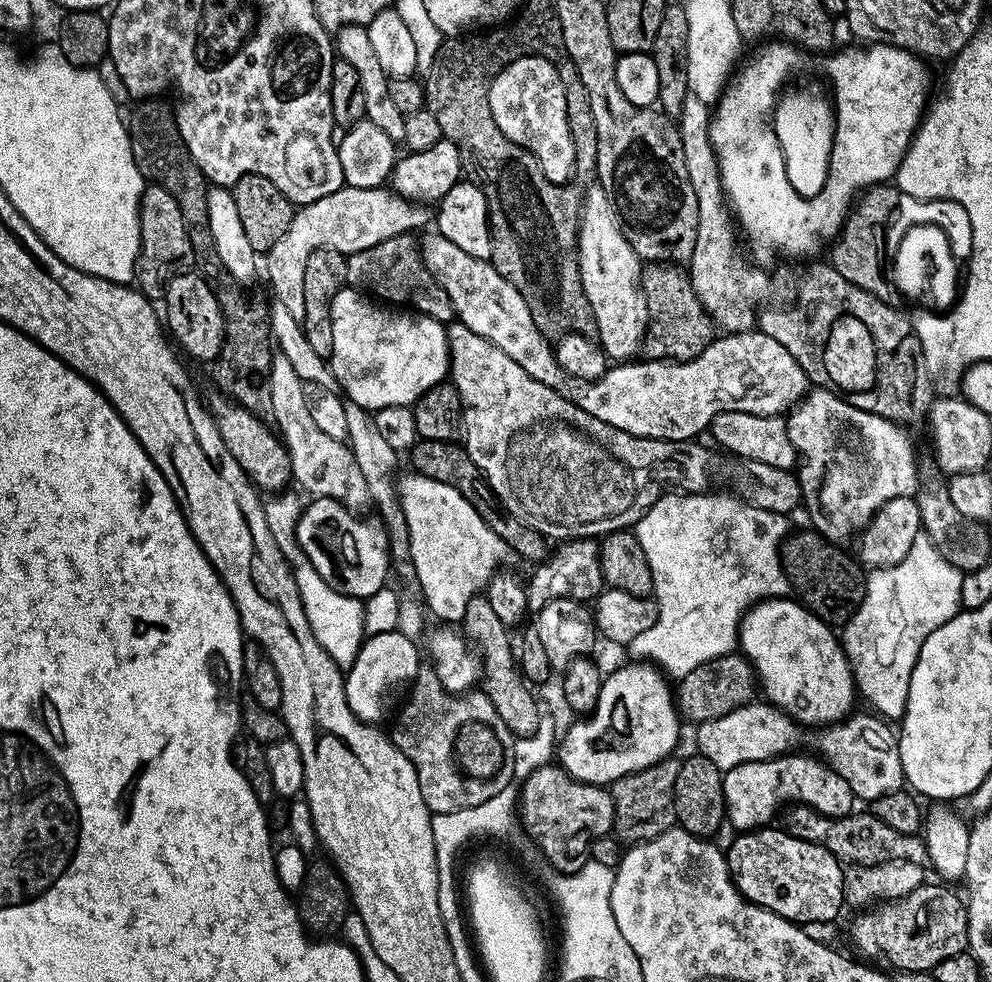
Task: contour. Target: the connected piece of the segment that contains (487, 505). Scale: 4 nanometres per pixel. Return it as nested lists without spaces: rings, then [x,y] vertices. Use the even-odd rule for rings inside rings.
[[[417,439],[416,445],[410,450],[411,456],[411,471],[426,478],[434,478],[434,482],[454,486],[454,490],[458,490],[458,494],[462,494],[462,498],[466,498],[466,502],[470,502],[470,506],[474,506],[474,510],[478,510],[478,514],[482,514],[482,522],[486,522],[486,526],[490,526],[490,530],[494,530],[494,534],[498,534],[498,538],[502,538],[502,542],[506,542],[509,553],[513,557],[521,556],[522,559],[534,560],[533,562],[548,559],[550,555],[549,541],[540,532],[535,532],[530,526],[518,522],[518,518],[514,518],[514,514],[504,511],[499,500],[496,499],[496,495],[492,493],[491,486],[484,481],[478,466],[470,458],[467,448],[456,442],[430,442]]]

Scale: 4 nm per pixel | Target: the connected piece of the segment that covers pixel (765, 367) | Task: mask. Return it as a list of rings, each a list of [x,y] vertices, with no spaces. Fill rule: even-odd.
[[[431,234],[425,240],[419,241],[420,251],[424,258],[426,270],[446,290],[446,294],[452,303],[452,310],[455,319],[461,324],[465,324],[474,334],[486,338],[498,350],[510,354],[530,378],[542,382],[542,386],[550,386],[555,392],[566,393],[570,402],[577,404],[586,414],[614,426],[618,430],[626,430],[626,434],[634,434],[642,438],[651,440],[692,440],[699,432],[707,433],[712,426],[712,420],[718,418],[718,414],[723,412],[741,412],[742,414],[758,414],[759,416],[779,417],[796,407],[810,391],[810,381],[794,362],[794,354],[782,346],[782,342],[774,342],[770,334],[753,330],[751,332],[738,332],[735,334],[720,334],[713,339],[702,354],[693,360],[650,360],[641,359],[641,364],[637,362],[620,362],[615,366],[609,367],[601,380],[574,380],[565,374],[562,366],[558,366],[553,345],[534,326],[534,318],[530,314],[530,306],[498,274],[498,270],[491,262],[486,260],[475,260],[466,254],[466,250],[454,246],[446,237],[439,234]]]

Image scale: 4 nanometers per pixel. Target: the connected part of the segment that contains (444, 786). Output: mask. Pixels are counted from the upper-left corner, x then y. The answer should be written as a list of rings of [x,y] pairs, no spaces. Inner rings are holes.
[[[422,664],[410,685],[406,701],[399,707],[397,714],[396,725],[390,728],[390,735],[398,750],[402,751],[415,767],[422,789],[422,802],[426,802],[429,812],[450,814],[454,810],[482,806],[486,798],[494,798],[495,794],[500,794],[502,790],[513,785],[516,737],[482,690],[449,694],[437,678],[435,668],[430,664]],[[466,724],[485,724],[488,728],[494,728],[502,744],[504,762],[490,780],[474,780],[470,776],[465,776],[456,763],[457,734]]]

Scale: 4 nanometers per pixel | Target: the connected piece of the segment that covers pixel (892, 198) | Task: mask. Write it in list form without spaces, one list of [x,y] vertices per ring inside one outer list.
[[[888,182],[863,189],[845,217],[840,235],[830,244],[832,268],[838,270],[846,282],[854,282],[854,286],[866,290],[866,294],[874,294],[874,298],[893,306],[901,303],[902,296],[893,281],[887,275],[884,277],[884,260],[876,253],[876,228],[883,229],[893,219],[900,195],[900,189]]]

